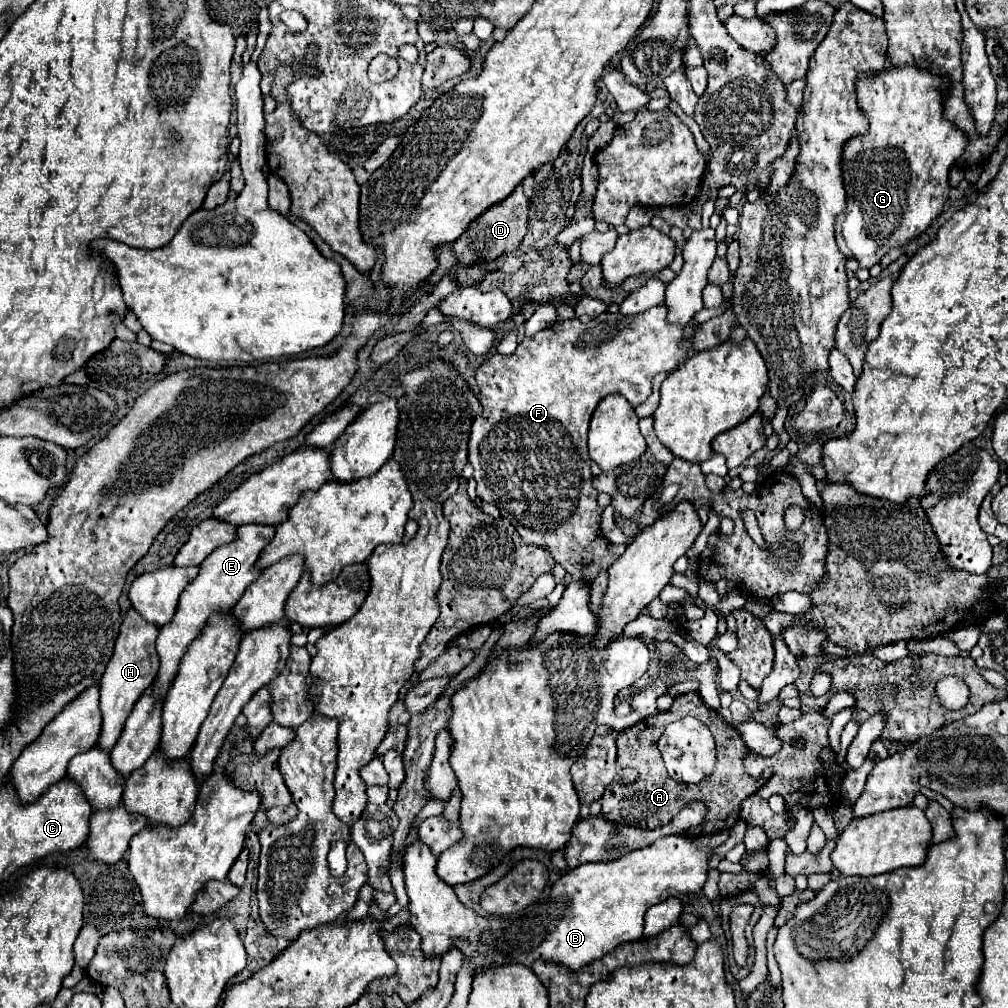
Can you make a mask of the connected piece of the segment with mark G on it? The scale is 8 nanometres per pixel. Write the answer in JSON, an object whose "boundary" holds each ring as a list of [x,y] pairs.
{"boundary":[[[888,66],[878,76],[864,74],[857,80],[857,102],[870,122],[870,130],[866,136],[856,136],[844,146],[842,170],[848,204],[836,218],[836,242],[846,258],[856,258],[866,270],[878,264],[892,248],[900,248],[926,232],[948,200],[948,174],[956,158],[964,152],[964,134],[944,122],[942,96],[946,88],[948,78],[934,76],[918,66]]]}

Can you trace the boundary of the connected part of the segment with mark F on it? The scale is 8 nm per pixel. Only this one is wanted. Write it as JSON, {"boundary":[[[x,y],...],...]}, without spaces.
{"boundary":[[[654,306],[636,318],[604,312],[588,324],[582,324],[578,318],[564,320],[520,340],[516,352],[510,356],[490,356],[476,370],[482,412],[472,418],[468,462],[474,468],[478,498],[486,504],[496,504],[526,544],[548,550],[572,580],[580,584],[590,584],[616,560],[610,552],[610,542],[600,530],[602,508],[596,502],[598,492],[592,486],[586,448],[588,422],[598,402],[608,394],[622,394],[630,406],[642,404],[652,394],[652,378],[660,372],[676,370],[678,362],[692,354],[690,340],[682,340],[684,328],[668,326],[666,312],[666,306]]]}

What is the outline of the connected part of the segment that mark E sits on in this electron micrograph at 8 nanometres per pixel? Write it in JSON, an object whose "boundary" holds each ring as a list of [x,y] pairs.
{"boundary":[[[264,524],[238,526],[236,538],[230,544],[216,548],[200,564],[200,574],[196,576],[196,580],[190,582],[190,586],[180,596],[180,604],[174,614],[174,620],[168,622],[166,626],[162,626],[160,634],[156,638],[156,650],[160,654],[160,672],[154,682],[156,698],[166,696],[166,690],[170,688],[172,680],[176,678],[178,664],[180,664],[180,658],[184,656],[184,650],[200,634],[208,616],[214,612],[228,612],[240,600],[244,590],[262,574],[262,570],[256,568],[256,560],[258,560],[260,552],[264,550],[264,546],[274,538],[274,534],[276,534],[276,526],[264,526]]]}

